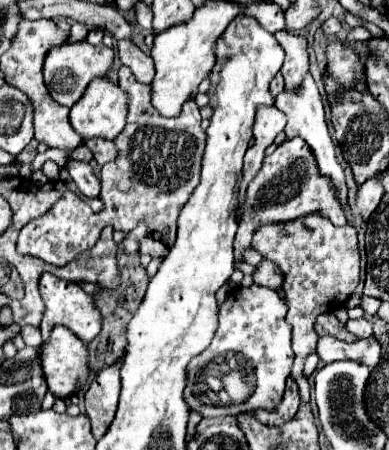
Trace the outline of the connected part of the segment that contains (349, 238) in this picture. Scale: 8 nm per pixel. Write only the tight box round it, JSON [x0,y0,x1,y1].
[252,214,360,400]

